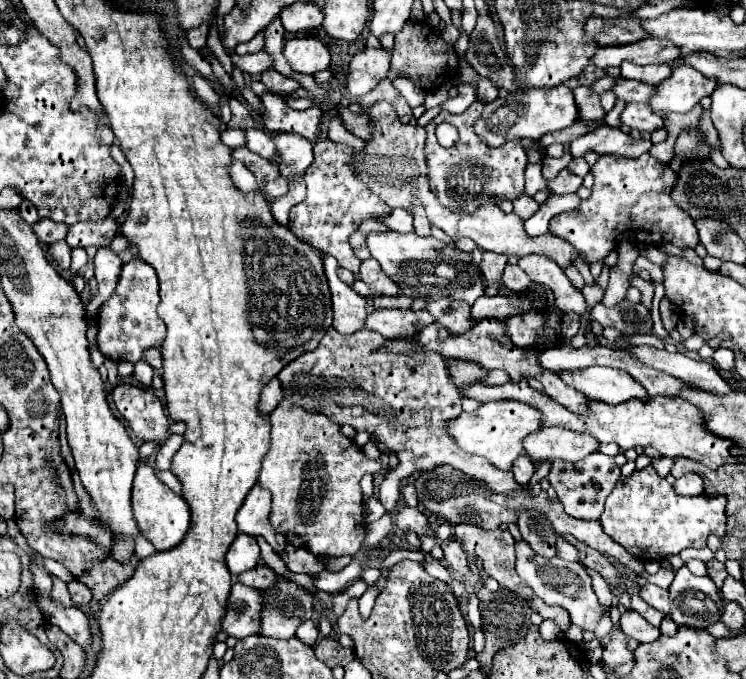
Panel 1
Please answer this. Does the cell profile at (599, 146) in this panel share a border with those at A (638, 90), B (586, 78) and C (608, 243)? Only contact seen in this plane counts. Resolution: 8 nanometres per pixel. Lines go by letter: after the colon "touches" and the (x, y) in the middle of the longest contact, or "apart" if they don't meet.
A: apart
B: apart
C: touches (624, 157)

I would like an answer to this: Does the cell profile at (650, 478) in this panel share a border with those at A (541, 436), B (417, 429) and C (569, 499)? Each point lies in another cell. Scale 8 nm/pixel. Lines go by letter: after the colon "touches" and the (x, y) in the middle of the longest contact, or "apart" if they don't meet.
A: apart
B: touches (606, 533)
C: touches (606, 497)

